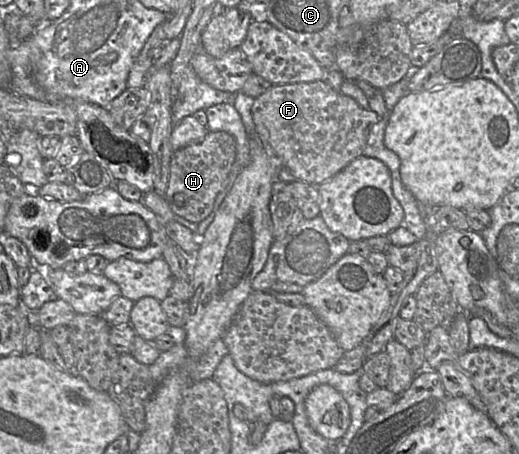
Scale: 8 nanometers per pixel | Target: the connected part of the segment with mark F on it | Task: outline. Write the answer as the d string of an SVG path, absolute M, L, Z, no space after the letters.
M325 80L273 85L255 98L251 113L256 134L266 151L276 156L297 181L315 187L333 178L363 154L369 131L380 120L375 112L362 108L353 98L334 90Z

